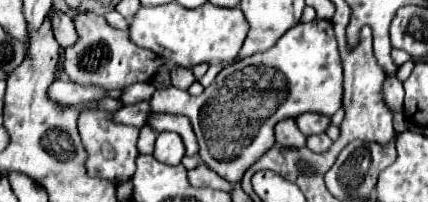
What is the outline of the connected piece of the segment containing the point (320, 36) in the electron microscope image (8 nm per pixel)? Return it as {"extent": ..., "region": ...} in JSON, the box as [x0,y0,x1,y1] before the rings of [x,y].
{"extent":[150,19,342,181],"region":[[[314,19],[310,23],[300,23],[288,29],[288,33],[284,33],[284,37],[280,37],[280,41],[272,49],[234,61],[232,65],[224,67],[218,73],[216,81],[210,87],[206,87],[200,97],[192,97],[188,91],[168,87],[156,89],[156,93],[150,99],[150,105],[154,113],[176,113],[190,117],[200,145],[202,161],[226,181],[240,181],[244,171],[274,145],[272,135],[274,125],[278,121],[296,117],[306,111],[330,117],[342,107],[342,65],[332,23],[324,19]]]}

